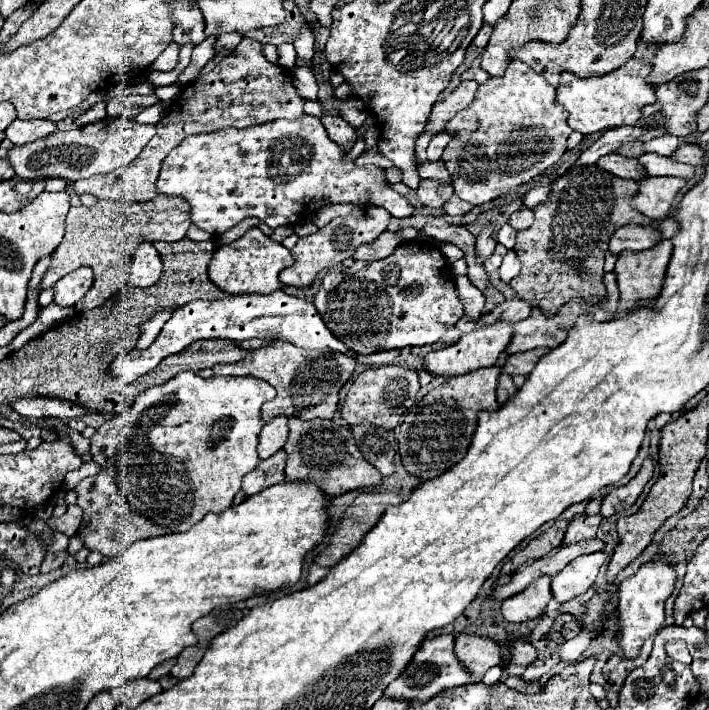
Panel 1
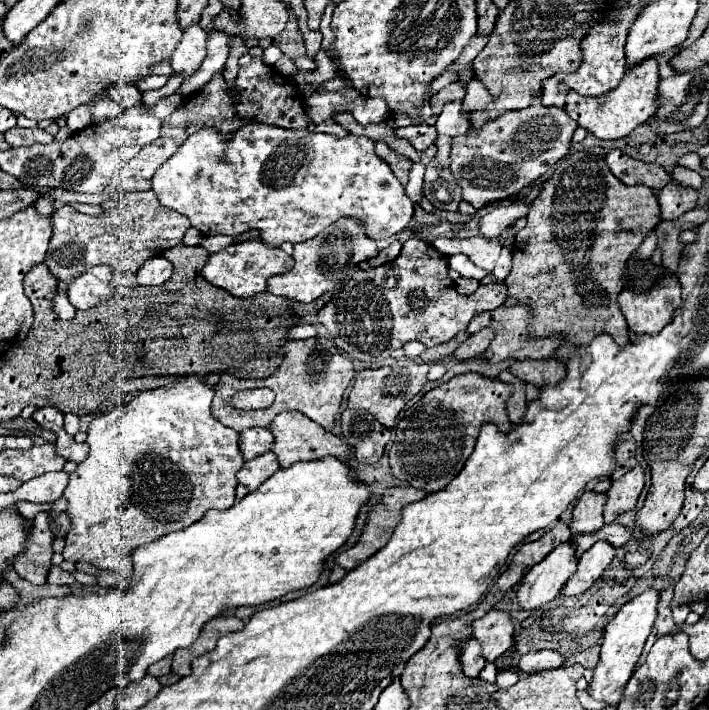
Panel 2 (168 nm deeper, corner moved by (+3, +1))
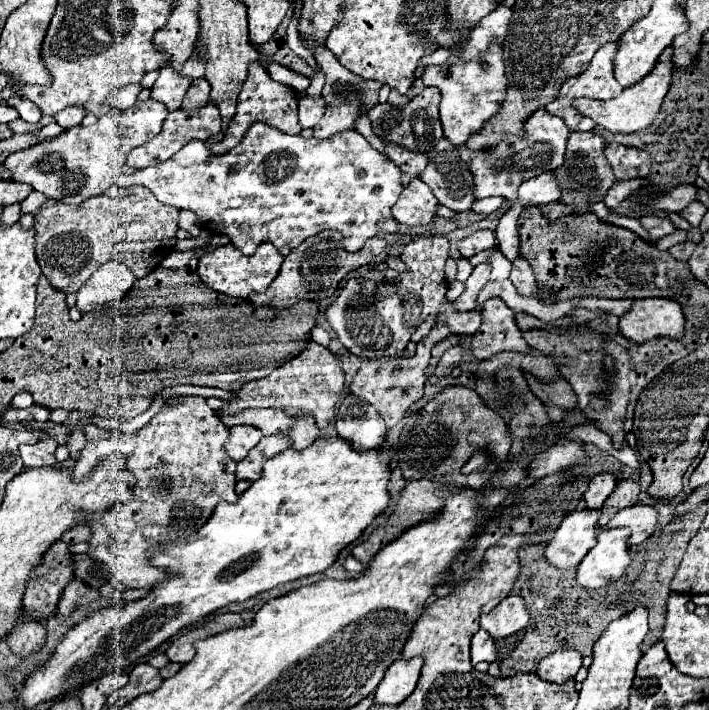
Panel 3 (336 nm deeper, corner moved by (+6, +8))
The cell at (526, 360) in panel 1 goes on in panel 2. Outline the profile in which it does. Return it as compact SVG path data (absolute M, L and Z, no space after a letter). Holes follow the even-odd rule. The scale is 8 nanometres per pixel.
M552 357L540 359L540 361L534 361L534 359L514 361L510 369L512 369L512 375L536 387L542 387L544 383L558 383L564 377L564 365Z

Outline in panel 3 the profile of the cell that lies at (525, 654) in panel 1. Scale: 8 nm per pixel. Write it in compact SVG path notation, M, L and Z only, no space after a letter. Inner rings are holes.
M563 650L549 654L537 670L537 676L547 682L565 684L567 680L573 680L581 668L581 656L575 650Z

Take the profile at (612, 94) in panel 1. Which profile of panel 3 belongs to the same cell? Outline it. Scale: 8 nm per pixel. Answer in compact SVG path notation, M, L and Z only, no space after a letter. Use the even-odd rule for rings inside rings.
M665 48L665 52L661 54L657 66L653 68L653 72L649 72L641 82L625 88L621 92L621 96L613 98L613 100L591 100L591 98L577 98L573 104L575 108L583 114L595 120L595 124L603 126L609 132L639 132L647 126L653 124L657 112L661 110L661 102L669 90L671 84L671 76L673 76L673 48Z

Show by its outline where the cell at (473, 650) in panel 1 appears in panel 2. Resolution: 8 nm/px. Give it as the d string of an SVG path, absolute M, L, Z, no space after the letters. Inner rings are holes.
M488 611L482 619L472 623L472 637L478 639L486 661L494 661L512 645L514 627L504 611Z

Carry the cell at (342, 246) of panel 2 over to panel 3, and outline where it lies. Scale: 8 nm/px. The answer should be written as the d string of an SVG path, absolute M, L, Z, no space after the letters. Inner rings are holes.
M319 232L317 236L305 240L301 244L301 248L291 250L291 254L283 260L281 270L277 274L277 278L271 282L271 286L265 292L253 292L247 296L247 302L253 306L267 306L267 308L279 308L285 310L293 304L297 304L299 300L323 300L323 298L331 298L337 290L339 284L345 280L345 276L365 264L371 264L375 256L379 256L385 248L385 240L381 238L371 238L363 250L351 254L345 252L343 244L341 244L341 234L339 232Z

